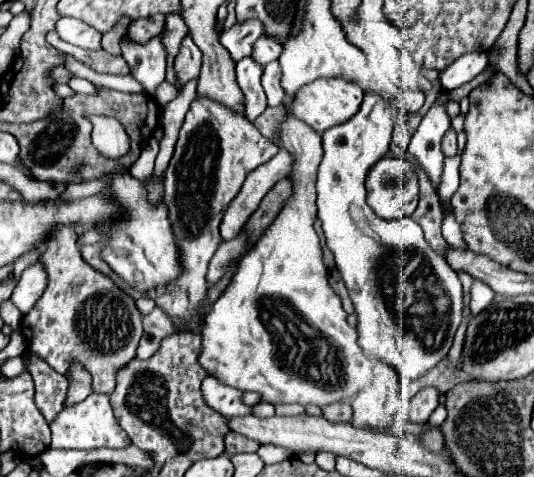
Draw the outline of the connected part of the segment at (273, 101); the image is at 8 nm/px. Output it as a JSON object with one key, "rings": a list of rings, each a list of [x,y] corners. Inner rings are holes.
{"rings":[[[270,62],[268,66],[264,66],[262,88],[268,96],[268,106],[278,106],[282,102],[284,90],[280,88],[280,64],[278,62]]]}

